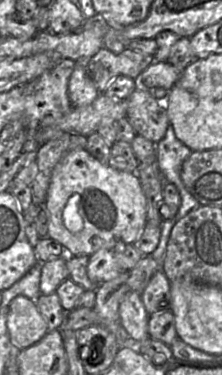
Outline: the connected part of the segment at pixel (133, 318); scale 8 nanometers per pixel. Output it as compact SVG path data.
M129 292L123 297L119 305L119 321L133 340L142 342L150 337L149 316L140 294Z

